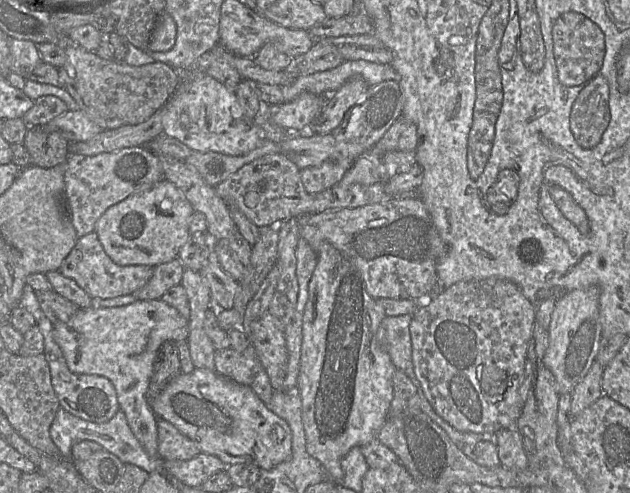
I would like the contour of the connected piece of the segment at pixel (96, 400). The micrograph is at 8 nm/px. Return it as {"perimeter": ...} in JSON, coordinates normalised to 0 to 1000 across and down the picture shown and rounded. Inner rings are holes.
{"perimeter":[[[44,576],[38,584],[32,619],[54,641],[57,659],[62,661],[70,682],[70,718],[76,732],[83,783],[94,811],[95,828],[137,854],[171,856],[190,832],[186,799],[176,773],[163,763],[117,759],[110,751],[102,718],[84,686],[86,659],[67,631],[57,592]]]}

